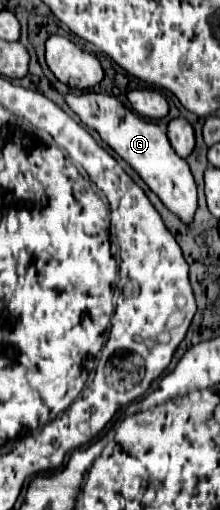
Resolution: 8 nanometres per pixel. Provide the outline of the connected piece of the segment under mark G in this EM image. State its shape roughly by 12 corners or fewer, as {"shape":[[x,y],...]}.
{"shape":[[67,92],[97,130],[183,222],[197,208],[187,162],[159,124],[115,96]]}

